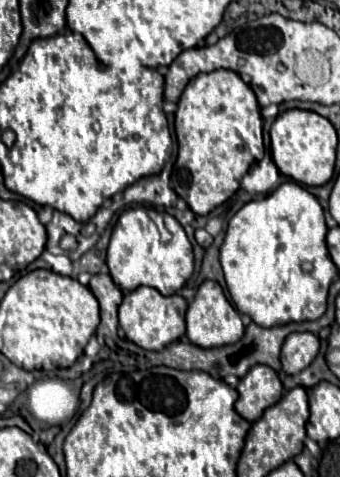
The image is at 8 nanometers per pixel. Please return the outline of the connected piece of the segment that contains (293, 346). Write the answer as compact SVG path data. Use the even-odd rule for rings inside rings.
M291 333L281 349L281 369L287 375L303 371L319 351L319 337L313 333Z

